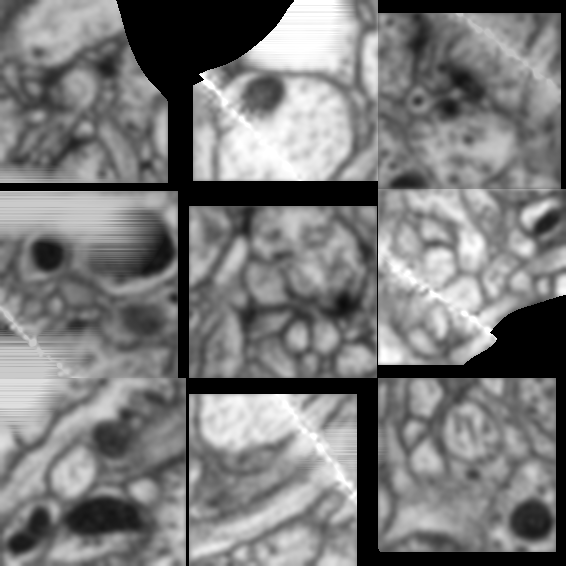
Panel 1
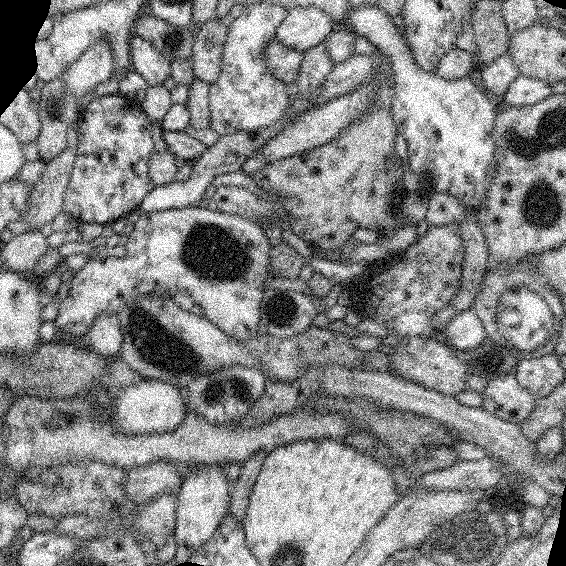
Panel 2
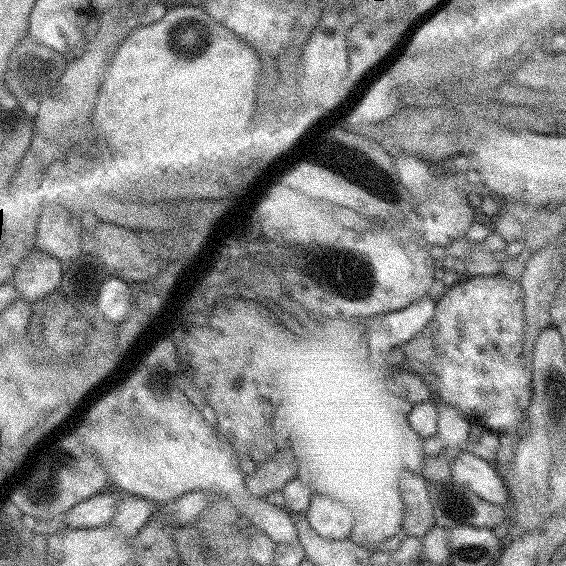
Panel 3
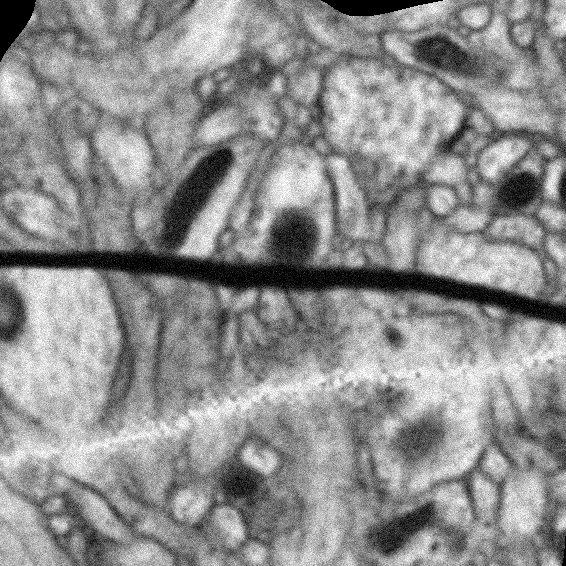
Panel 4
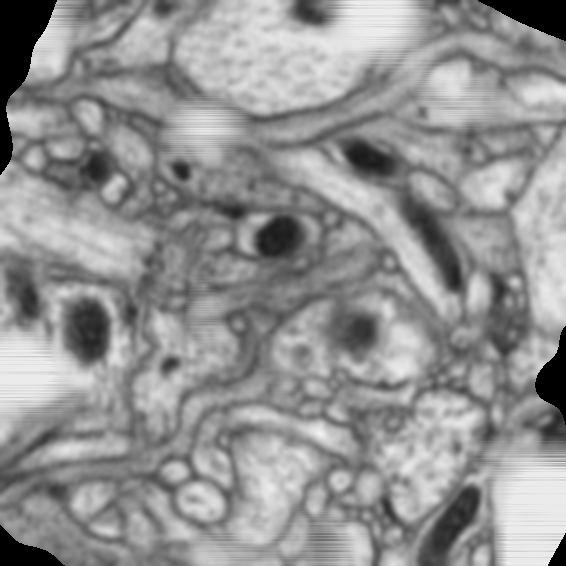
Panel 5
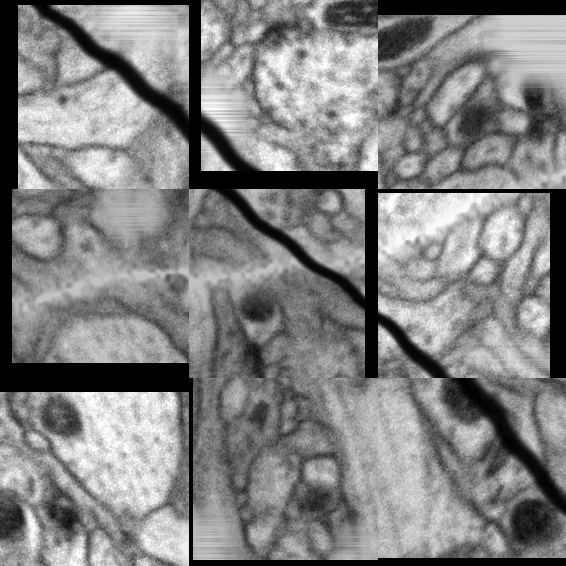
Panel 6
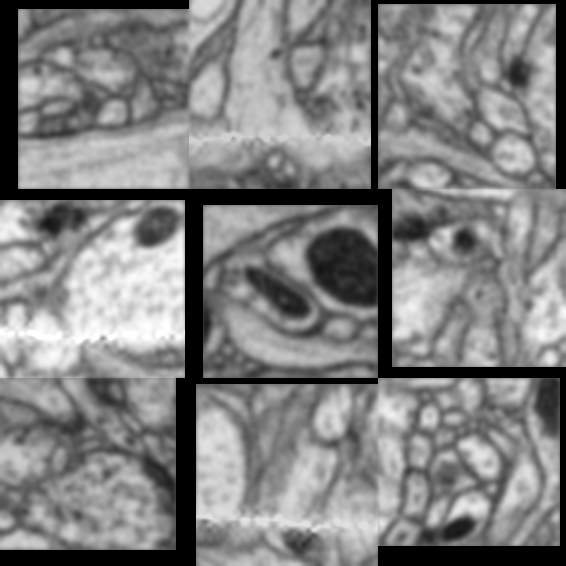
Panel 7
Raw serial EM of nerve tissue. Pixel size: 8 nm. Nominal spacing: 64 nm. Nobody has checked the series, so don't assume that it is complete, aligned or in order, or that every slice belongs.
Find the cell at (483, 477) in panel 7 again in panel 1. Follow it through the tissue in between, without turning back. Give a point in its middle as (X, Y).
(352, 362)

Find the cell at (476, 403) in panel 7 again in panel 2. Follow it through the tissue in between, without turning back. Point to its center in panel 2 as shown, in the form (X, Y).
(157, 100)

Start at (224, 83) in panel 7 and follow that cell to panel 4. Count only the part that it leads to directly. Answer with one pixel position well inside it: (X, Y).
(129, 157)

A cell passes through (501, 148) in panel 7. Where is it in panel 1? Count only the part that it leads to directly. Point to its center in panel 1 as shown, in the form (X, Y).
(441, 264)

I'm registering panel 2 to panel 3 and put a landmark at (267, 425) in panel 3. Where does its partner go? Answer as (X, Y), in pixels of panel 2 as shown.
(348, 121)

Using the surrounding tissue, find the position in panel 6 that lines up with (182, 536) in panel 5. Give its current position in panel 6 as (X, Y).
(543, 223)

